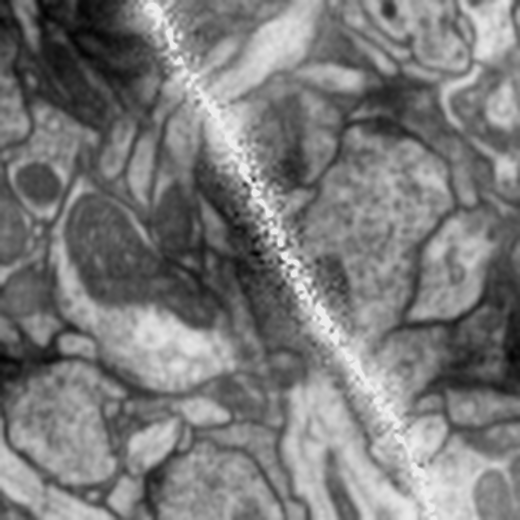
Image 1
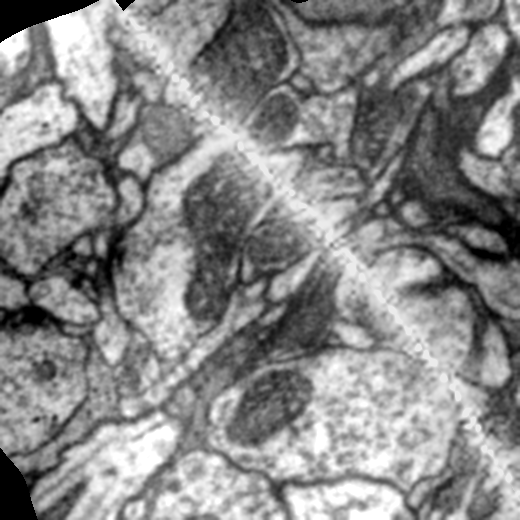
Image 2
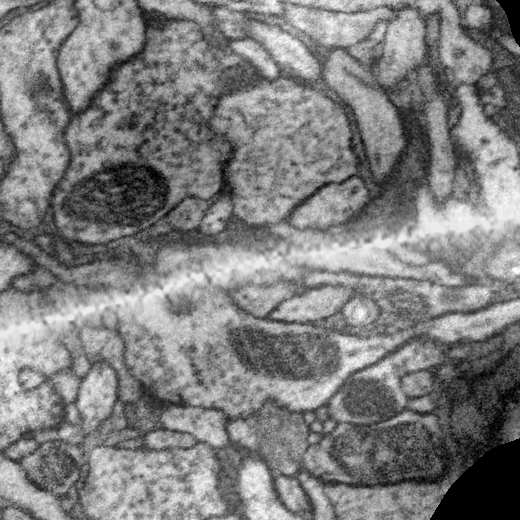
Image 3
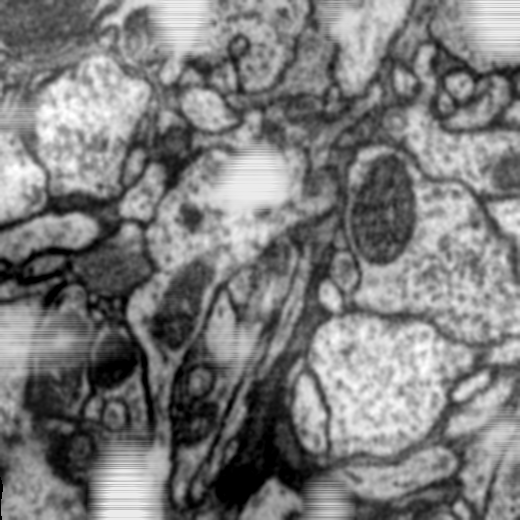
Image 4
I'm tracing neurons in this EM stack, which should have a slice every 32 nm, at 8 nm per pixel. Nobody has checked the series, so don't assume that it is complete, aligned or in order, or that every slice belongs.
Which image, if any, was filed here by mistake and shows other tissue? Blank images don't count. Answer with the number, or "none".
none

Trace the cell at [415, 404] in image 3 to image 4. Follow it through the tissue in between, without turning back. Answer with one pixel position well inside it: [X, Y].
[92, 409]

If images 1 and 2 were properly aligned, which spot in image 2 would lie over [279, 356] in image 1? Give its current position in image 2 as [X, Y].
[186, 388]

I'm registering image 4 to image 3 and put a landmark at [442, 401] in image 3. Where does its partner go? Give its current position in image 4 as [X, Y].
[90, 433]

